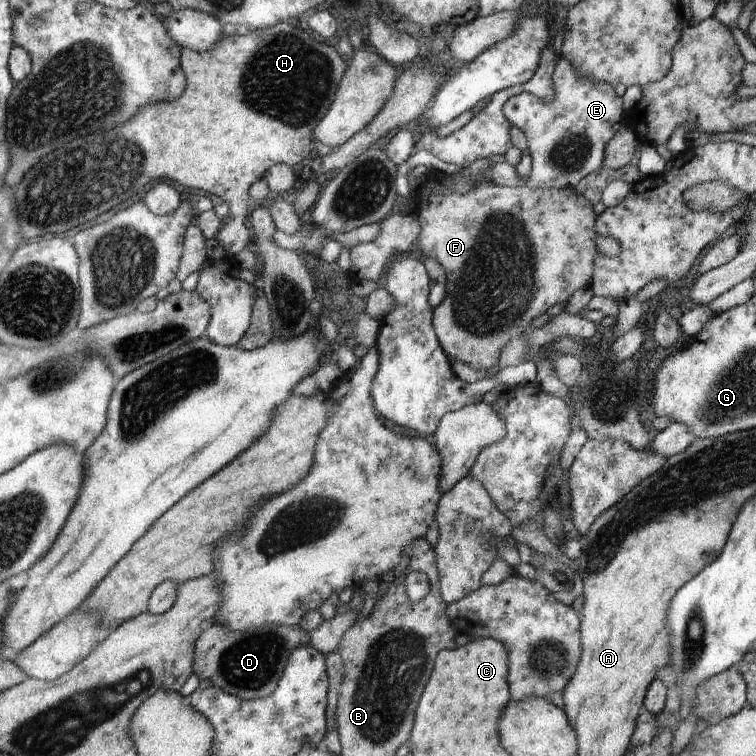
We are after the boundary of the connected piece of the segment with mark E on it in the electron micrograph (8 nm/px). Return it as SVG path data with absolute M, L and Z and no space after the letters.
M560 58L552 75L553 99L545 101L523 92L509 98L503 106L504 116L526 135L532 159L530 174L521 177L506 162L487 168L485 178L495 185L525 186L533 189L575 189L578 179L600 169L607 142L624 127L626 111L621 90L606 83L592 83L577 75L566 59Z

